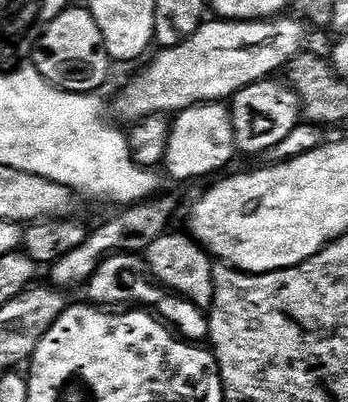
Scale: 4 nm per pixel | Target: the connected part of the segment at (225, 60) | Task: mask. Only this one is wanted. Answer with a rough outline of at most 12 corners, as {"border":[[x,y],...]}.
{"border":[[297,17],[207,20],[114,106],[126,124],[233,99],[303,53]]}

